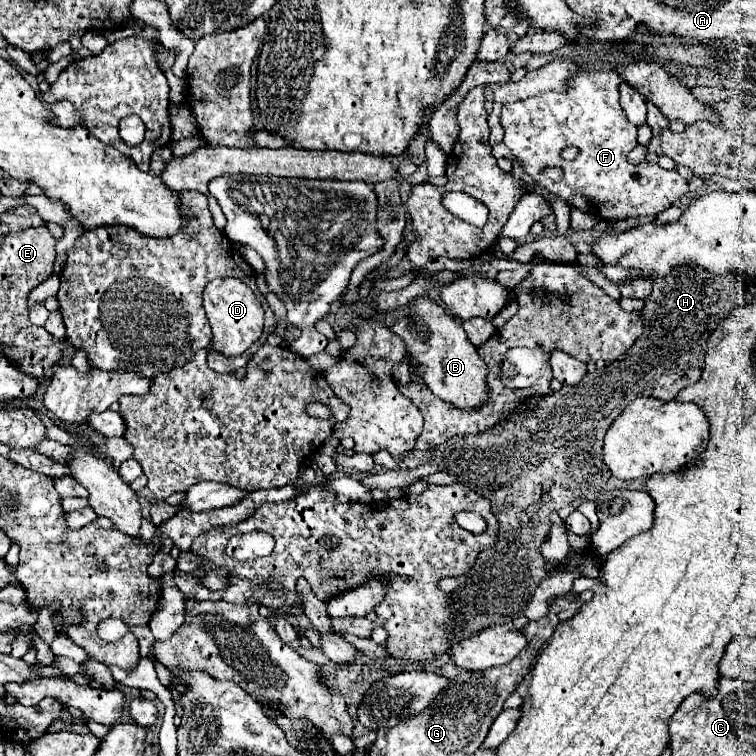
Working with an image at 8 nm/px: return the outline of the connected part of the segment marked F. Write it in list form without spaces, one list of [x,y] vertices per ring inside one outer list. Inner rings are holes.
[[[578,71],[570,83],[568,89],[562,91],[544,91],[536,97],[528,97],[524,101],[508,103],[502,107],[502,127],[506,131],[504,143],[510,147],[514,157],[522,163],[522,169],[542,187],[556,193],[560,199],[564,199],[568,205],[598,215],[608,221],[616,219],[630,219],[630,217],[646,217],[646,215],[658,215],[660,211],[668,209],[670,205],[682,201],[690,191],[686,187],[686,179],[680,177],[676,169],[666,171],[658,163],[646,163],[640,165],[628,163],[628,153],[636,147],[636,127],[628,123],[622,107],[620,107],[620,87],[622,79],[614,71]],[[566,147],[576,147],[580,155],[574,161],[562,159],[562,151]],[[546,167],[558,167],[562,169],[562,179],[556,183],[548,179],[542,171]]]

